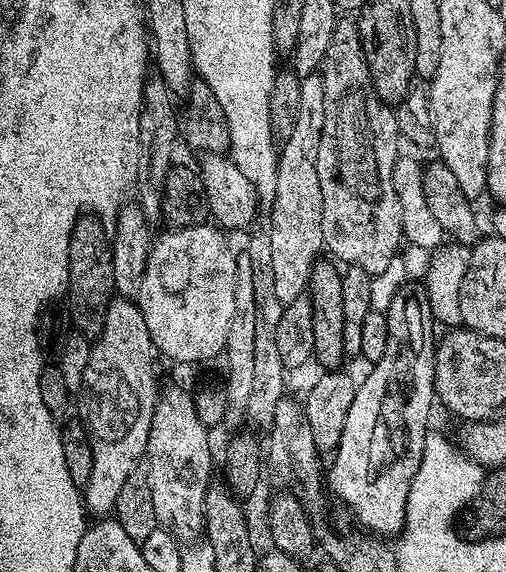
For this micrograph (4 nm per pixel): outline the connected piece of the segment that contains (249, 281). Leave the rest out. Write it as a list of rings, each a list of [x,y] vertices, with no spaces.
[[[244,247],[244,250],[240,249],[236,251],[235,315],[233,321],[231,321],[227,345],[224,350],[224,358],[226,357],[228,363],[228,375],[226,377],[226,383],[224,383],[227,407],[225,409],[223,424],[232,427],[231,429],[239,428],[247,418],[248,400],[253,384],[253,366],[255,366],[256,313],[253,257],[251,250]]]

